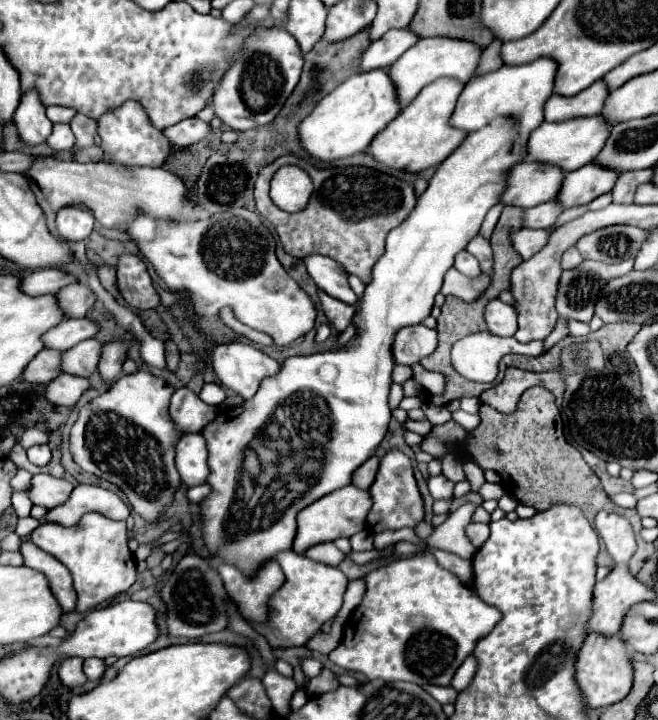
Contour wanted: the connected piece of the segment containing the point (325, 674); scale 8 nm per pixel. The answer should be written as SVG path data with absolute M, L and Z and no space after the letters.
M328 667L322 669L322 673L314 679L310 679L310 683L306 685L306 693L308 695L320 695L320 693L326 693L326 691L332 691L332 689L338 689L340 687L340 681L338 681L338 675L334 671L330 671Z

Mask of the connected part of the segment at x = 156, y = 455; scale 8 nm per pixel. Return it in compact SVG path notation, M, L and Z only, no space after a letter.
M138 369L136 373L122 375L104 395L86 403L80 409L80 415L70 431L70 449L74 461L84 471L120 487L126 493L132 509L146 521L156 521L162 515L164 507L170 505L174 491L180 487L180 477L174 467L174 445L180 439L180 433L176 433L176 427L172 425L172 419L168 415L172 393L174 387L164 379Z

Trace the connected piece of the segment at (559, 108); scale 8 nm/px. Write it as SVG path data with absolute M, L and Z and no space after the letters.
M596 81L588 89L580 91L574 97L552 95L544 103L544 119L558 123L558 121L568 121L568 119L578 119L578 117L600 115L608 93L610 91L604 85L604 81Z

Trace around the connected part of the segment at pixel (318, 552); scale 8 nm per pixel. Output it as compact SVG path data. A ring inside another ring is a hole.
M320 543L320 545L315 545L308 549L305 555L314 561L332 565L332 567L338 567L338 563L344 559L344 553L334 543Z

